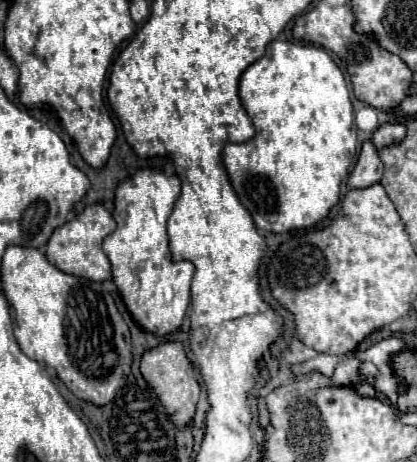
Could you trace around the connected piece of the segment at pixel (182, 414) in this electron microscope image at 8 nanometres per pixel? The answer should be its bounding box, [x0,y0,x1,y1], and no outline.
[140,341,200,429]

